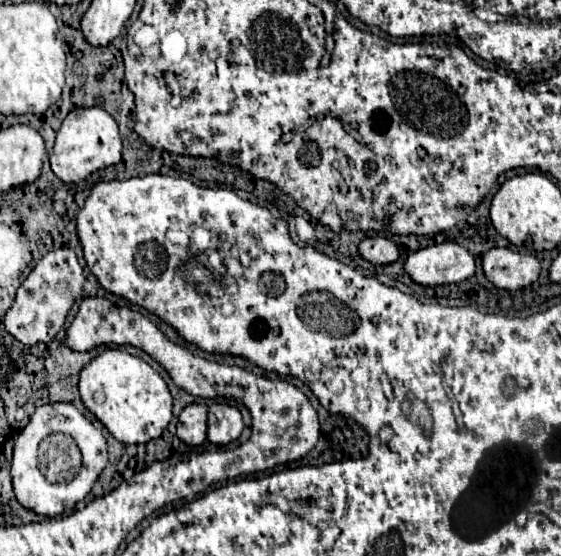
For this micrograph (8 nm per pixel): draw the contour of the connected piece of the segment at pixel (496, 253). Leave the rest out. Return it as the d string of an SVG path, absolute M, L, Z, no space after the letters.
M496 247L484 255L482 269L488 281L496 287L516 291L538 281L540 261L534 255L518 253L508 247Z

